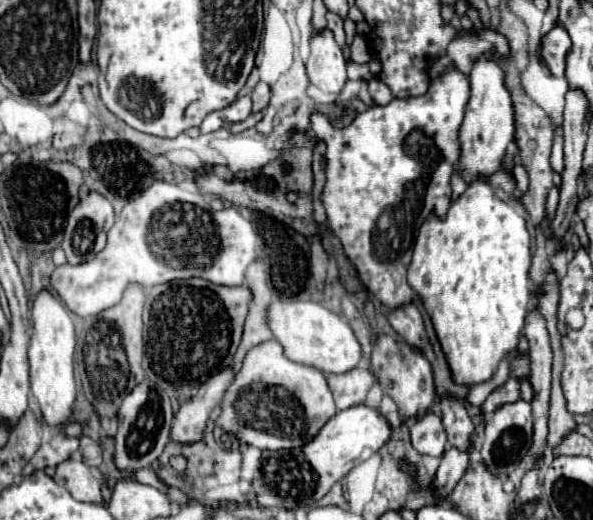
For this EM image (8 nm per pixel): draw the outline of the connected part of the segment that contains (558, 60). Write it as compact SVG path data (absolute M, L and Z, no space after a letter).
M555 26L547 36L543 36L541 56L547 62L553 76L559 76L559 78L563 76L569 50L571 50L571 40L565 28Z

